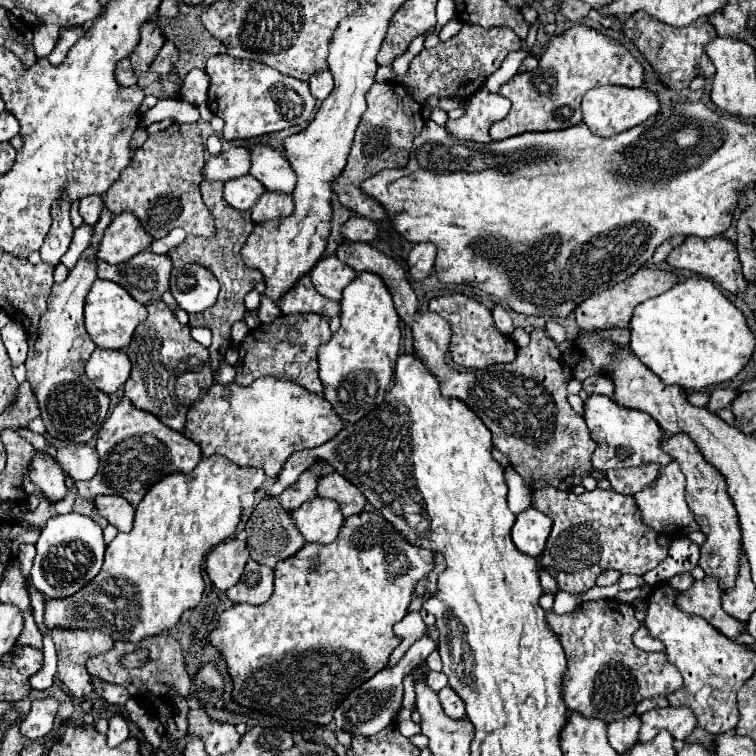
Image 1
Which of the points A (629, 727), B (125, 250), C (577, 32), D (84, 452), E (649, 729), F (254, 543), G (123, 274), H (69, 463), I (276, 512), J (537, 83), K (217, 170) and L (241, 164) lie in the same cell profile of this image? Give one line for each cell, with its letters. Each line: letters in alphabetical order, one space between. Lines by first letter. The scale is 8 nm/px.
A
B
C J
D H
E
F I
G
K L

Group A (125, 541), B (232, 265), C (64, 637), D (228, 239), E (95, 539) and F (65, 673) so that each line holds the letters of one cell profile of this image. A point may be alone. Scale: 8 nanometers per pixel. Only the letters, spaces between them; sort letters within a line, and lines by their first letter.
A
B D
C F
E

